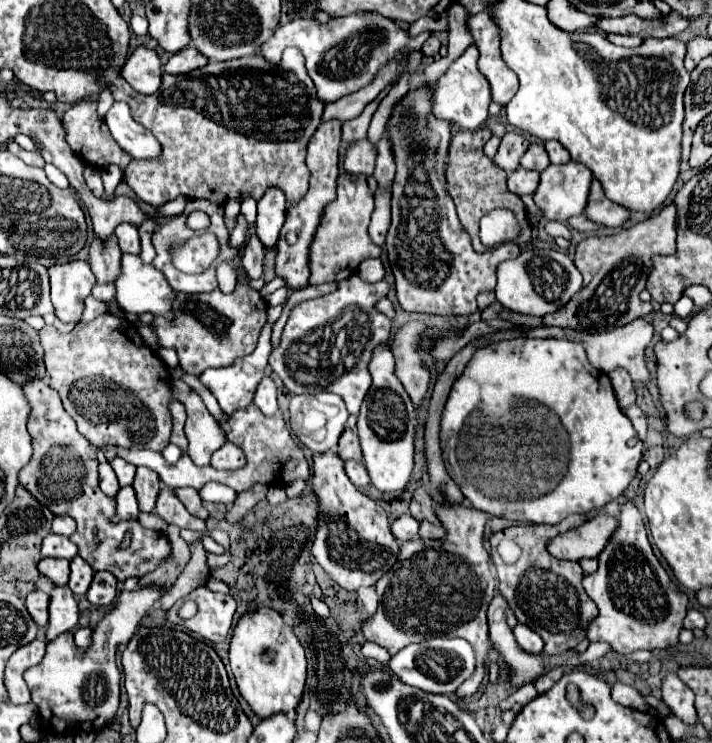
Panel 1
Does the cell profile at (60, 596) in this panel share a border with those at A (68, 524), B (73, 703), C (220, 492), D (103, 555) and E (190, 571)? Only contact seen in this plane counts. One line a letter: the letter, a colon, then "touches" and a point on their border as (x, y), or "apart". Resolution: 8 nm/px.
A: apart
B: touches (59, 634)
C: apart
D: apart
E: apart

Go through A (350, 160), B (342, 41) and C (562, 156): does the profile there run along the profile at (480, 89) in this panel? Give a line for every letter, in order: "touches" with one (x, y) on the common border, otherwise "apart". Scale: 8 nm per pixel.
A: apart
B: apart
C: apart

